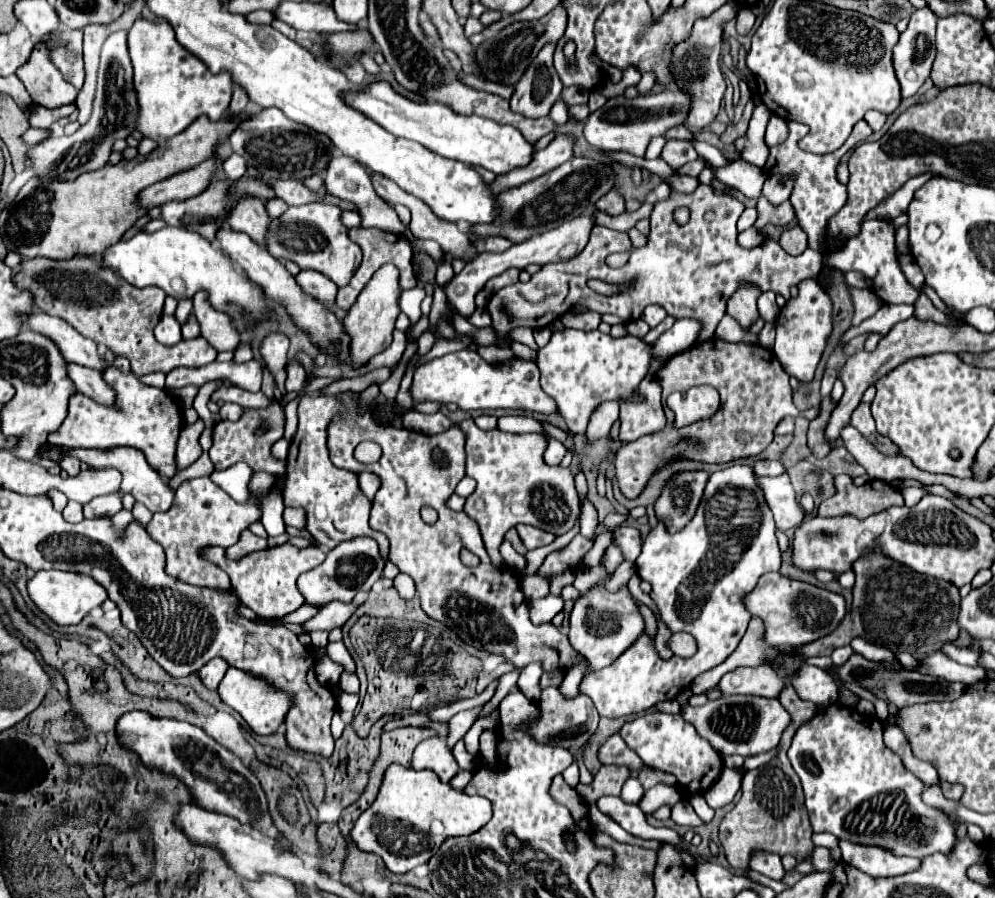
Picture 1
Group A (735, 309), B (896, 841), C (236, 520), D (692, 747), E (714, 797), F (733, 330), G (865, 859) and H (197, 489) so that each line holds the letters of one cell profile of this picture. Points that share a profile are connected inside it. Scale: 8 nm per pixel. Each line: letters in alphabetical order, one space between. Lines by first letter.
A
B
C H
D
E
F
G

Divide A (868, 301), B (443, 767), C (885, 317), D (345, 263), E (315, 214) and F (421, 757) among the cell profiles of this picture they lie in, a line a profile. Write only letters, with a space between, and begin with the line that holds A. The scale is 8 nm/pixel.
A
B F
C
D E

